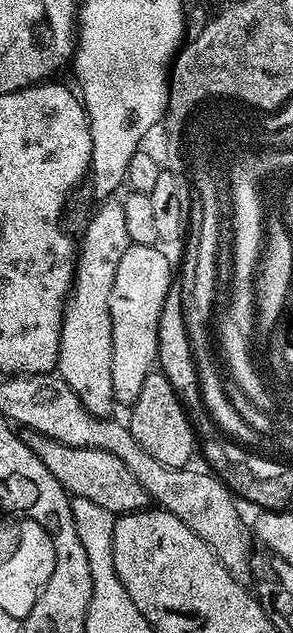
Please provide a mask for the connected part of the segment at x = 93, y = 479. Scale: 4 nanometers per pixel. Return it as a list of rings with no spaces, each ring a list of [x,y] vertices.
[[[25,429],[20,432],[20,436],[31,453],[35,453],[35,457],[39,457],[43,465],[47,465],[51,477],[55,477],[55,481],[59,481],[73,499],[92,501],[107,509],[114,517],[150,506],[149,494],[143,489],[143,485],[139,485],[139,481],[135,481],[131,469],[127,469],[127,465],[123,465],[119,457],[94,447],[63,445],[58,439],[40,435],[38,431]]]

